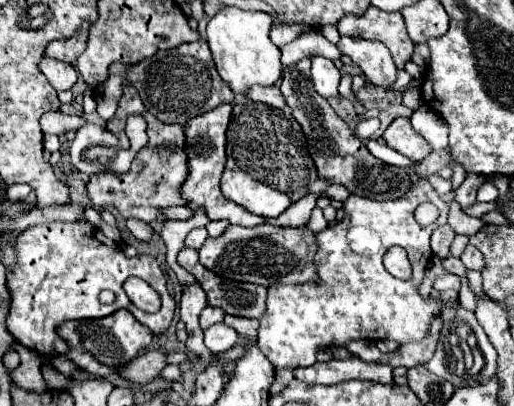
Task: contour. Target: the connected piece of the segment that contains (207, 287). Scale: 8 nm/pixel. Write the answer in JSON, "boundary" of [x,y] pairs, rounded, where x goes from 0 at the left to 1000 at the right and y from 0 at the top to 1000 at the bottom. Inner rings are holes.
{"boundary":[[[354,611],[346,626],[346,650],[362,660],[393,700],[405,749],[432,759],[440,773],[506,783],[518,764],[518,709],[498,700],[479,700],[463,690],[444,690],[412,665],[401,665],[385,645],[385,621],[374,611]]]}

